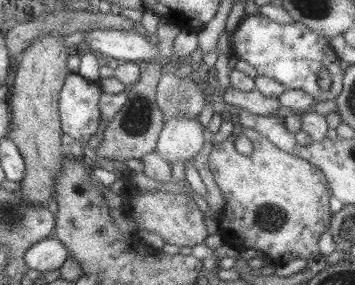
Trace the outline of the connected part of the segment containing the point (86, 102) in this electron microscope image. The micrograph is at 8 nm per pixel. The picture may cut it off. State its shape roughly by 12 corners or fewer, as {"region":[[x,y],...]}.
{"region":[[69,73],[58,96],[60,132],[81,146],[100,123],[100,86]]}

